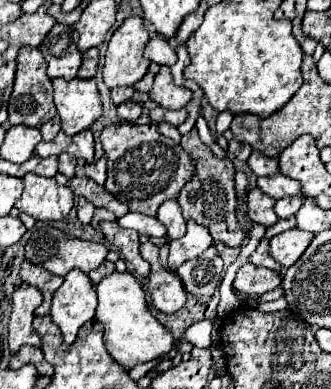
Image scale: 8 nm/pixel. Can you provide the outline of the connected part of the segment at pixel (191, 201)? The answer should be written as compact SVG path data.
M193 128L189 134L181 136L181 148L191 156L195 162L195 174L181 190L177 202L183 210L185 220L195 220L197 224L205 226L215 242L221 242L225 246L241 246L247 238L243 228L237 222L237 196L235 196L235 166L229 158L217 158L201 140L197 134L197 128Z

